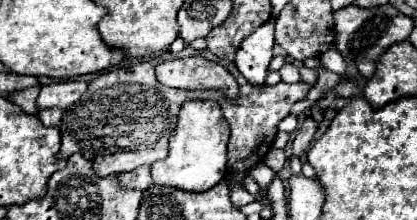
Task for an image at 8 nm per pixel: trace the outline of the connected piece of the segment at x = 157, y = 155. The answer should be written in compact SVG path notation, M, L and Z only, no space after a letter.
M153 58L149 62L115 68L93 80L85 96L63 114L57 158L65 160L81 152L93 164L97 176L129 172L137 166L167 158L167 140L177 126L181 106L191 100L191 92L159 84L155 78L157 62L159 58Z

